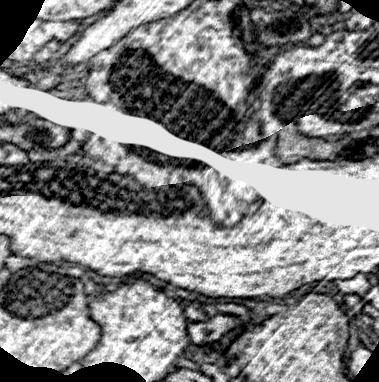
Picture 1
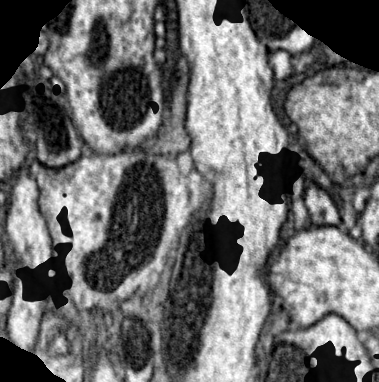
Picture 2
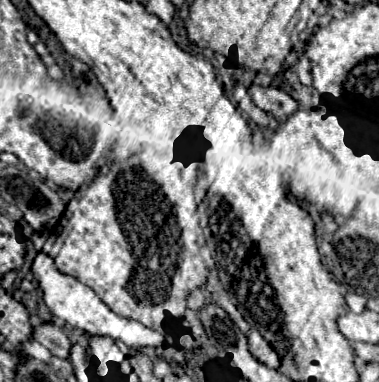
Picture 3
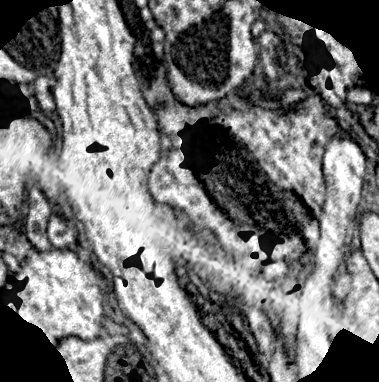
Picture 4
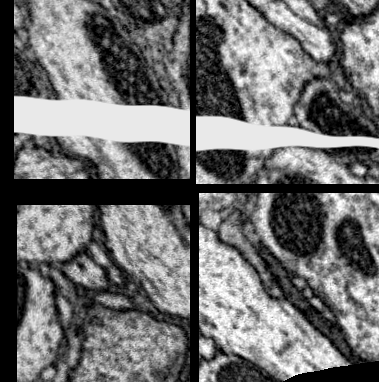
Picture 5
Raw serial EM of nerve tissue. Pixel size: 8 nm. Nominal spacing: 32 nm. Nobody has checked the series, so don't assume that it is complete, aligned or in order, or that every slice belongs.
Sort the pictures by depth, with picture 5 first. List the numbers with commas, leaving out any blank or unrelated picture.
5, 2, 3, 1, 4

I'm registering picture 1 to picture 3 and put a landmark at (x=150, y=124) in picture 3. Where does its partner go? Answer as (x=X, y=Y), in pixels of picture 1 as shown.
(x=267, y=219)

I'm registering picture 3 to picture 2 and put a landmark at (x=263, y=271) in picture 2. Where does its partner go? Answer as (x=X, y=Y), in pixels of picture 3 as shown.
(x=283, y=192)

